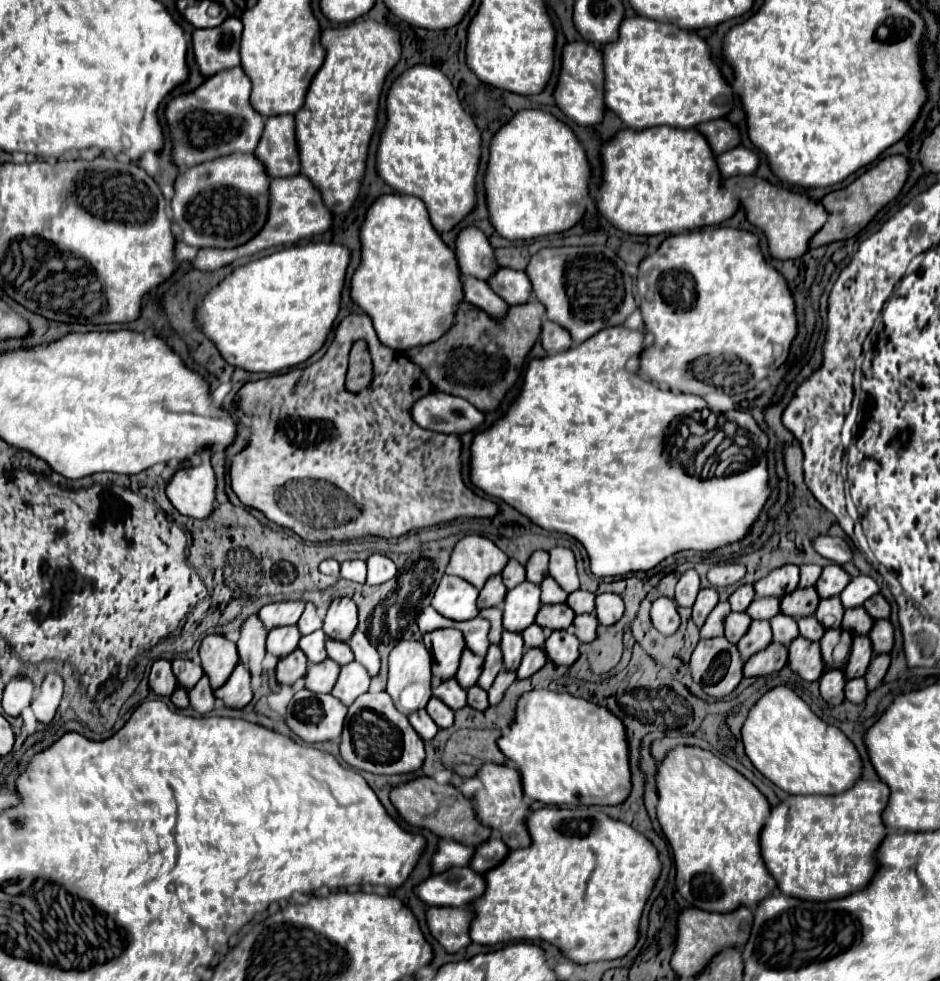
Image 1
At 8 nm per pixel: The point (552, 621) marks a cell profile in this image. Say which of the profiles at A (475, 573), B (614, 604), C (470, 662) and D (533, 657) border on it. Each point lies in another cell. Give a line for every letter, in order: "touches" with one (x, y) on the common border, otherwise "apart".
A: apart
B: apart
C: apart
D: apart

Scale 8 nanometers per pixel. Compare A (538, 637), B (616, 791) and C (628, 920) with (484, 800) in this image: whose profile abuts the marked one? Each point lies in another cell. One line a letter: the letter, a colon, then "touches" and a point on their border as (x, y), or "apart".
A: apart
B: touches (519, 779)
C: touches (527, 833)

